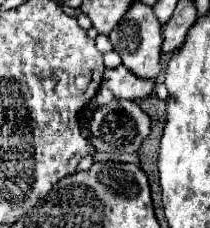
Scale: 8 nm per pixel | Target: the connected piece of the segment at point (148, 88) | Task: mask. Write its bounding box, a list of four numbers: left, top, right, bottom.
[102,66,154,100]

